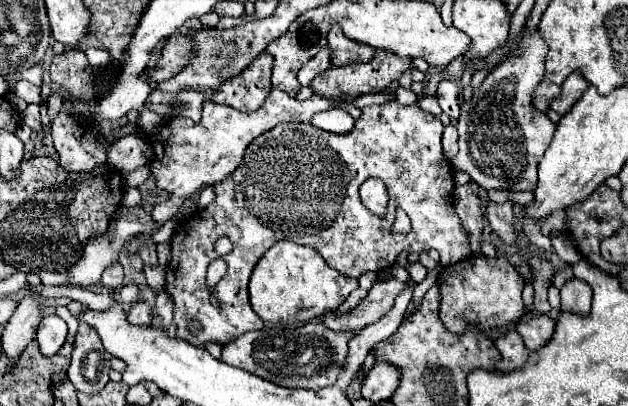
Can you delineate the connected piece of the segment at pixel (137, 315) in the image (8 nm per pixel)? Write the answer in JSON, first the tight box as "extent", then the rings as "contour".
{"extent":[129,302,153,326],"contour":[[[135,302],[131,308],[129,308],[129,322],[135,324],[135,326],[145,326],[145,324],[151,324],[153,322],[153,308],[147,304],[147,302]]]}

